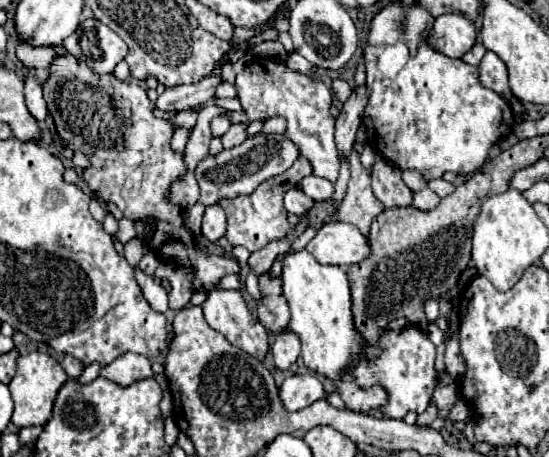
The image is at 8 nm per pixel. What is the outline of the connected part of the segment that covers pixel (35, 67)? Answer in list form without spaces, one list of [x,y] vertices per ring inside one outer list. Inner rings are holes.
[[[24,38],[18,40],[16,44],[16,56],[22,64],[26,64],[34,76],[38,78],[38,82],[44,82],[48,76],[48,64],[52,60],[54,54],[64,54],[64,48],[36,48],[30,42],[26,42]]]

